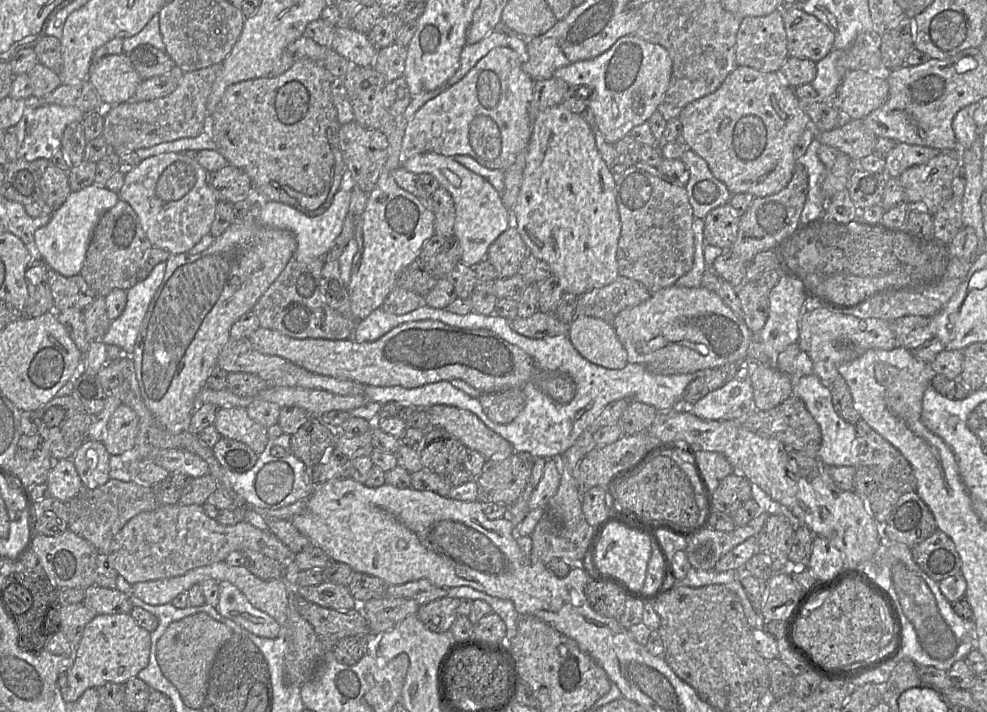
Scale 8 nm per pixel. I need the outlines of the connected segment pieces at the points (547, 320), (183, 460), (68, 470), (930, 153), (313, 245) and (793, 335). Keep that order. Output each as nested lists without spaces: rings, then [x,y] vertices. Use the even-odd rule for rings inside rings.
[[[538,310],[531,317],[516,317],[510,323],[514,331],[532,339],[542,339],[558,335],[568,336],[570,325],[561,322],[554,313],[543,313]]]
[[[181,449],[161,450],[153,455],[153,461],[171,475],[182,473],[193,478],[209,474],[209,466],[200,456]]]
[[[72,459],[56,460],[46,481],[51,497],[66,503],[83,488]]]
[[[897,143],[885,157],[885,174],[888,178],[897,179],[910,167],[926,164],[940,151],[912,144]]]
[[[347,181],[334,195],[330,207],[321,215],[309,217],[298,209],[276,201],[263,201],[252,215],[263,226],[291,232],[297,242],[294,259],[324,258],[343,229],[349,211],[351,185]]]
[[[782,273],[777,284],[769,291],[769,313],[764,327],[754,334],[764,345],[765,353],[773,358],[790,344],[799,340],[799,317],[807,310],[808,295],[802,281],[794,276]]]

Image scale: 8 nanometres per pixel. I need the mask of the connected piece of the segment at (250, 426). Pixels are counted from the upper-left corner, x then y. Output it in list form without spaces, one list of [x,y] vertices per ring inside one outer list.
[[[243,407],[219,408],[213,425],[222,437],[243,442],[258,455],[269,440],[267,428],[251,419]]]

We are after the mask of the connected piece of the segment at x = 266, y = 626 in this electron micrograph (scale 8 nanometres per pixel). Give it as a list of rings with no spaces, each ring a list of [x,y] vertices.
[[[219,582],[219,602],[215,607],[249,632],[264,638],[276,638],[283,627],[269,614],[255,608],[246,596],[233,584]]]

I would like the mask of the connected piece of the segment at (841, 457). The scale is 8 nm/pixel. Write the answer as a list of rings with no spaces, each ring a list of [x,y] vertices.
[[[816,375],[802,376],[793,379],[792,395],[800,398],[810,415],[821,430],[821,446],[817,457],[826,466],[836,467],[859,467],[856,447],[855,425],[842,419],[835,411],[829,385],[823,383]]]

